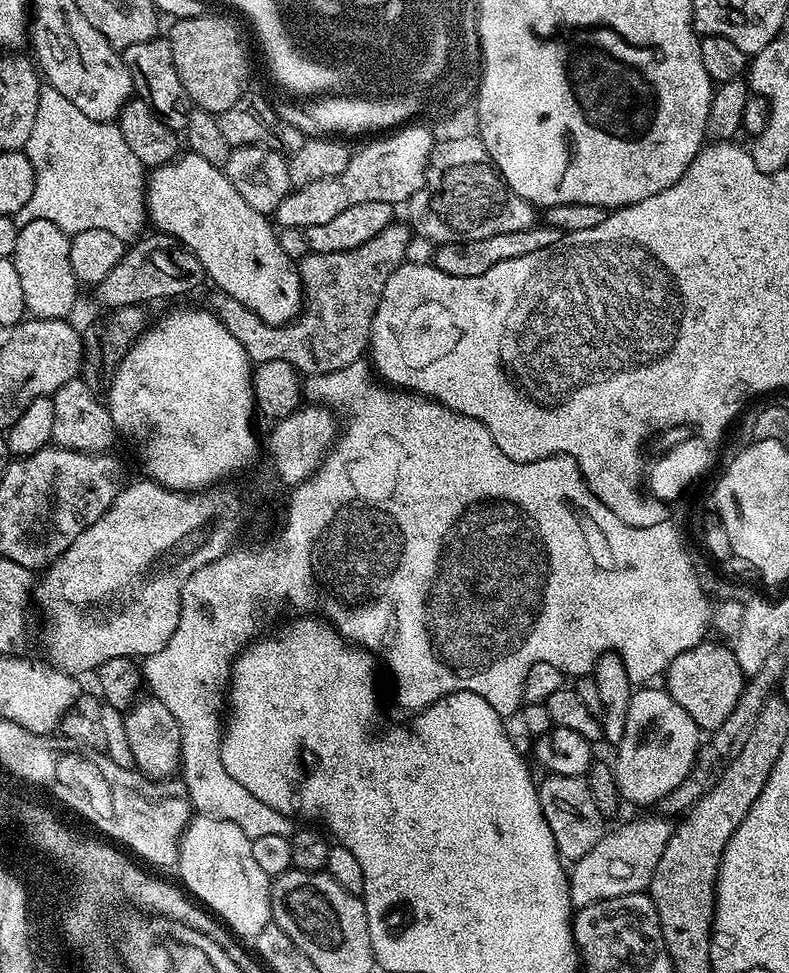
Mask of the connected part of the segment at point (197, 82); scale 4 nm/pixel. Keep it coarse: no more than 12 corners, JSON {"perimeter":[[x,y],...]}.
{"perimeter":[[224,16],[173,19],[174,70],[193,105],[245,95],[248,56]]}

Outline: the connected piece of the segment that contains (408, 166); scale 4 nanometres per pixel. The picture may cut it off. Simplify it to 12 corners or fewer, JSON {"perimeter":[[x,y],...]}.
{"perimeter":[[412,122],[349,155],[342,174],[293,188],[275,227],[307,230],[361,202],[407,205],[431,130]]}

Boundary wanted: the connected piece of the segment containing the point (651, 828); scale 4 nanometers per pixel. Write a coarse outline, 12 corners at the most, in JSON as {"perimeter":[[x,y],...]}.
{"perimeter":[[628,820],[571,865],[573,909],[643,892],[674,827]]}

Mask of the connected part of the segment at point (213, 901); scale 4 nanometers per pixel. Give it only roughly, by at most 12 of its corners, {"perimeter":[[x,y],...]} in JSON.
{"perimeter":[[193,815],[179,883],[240,938],[272,919],[270,877],[234,822]]}

